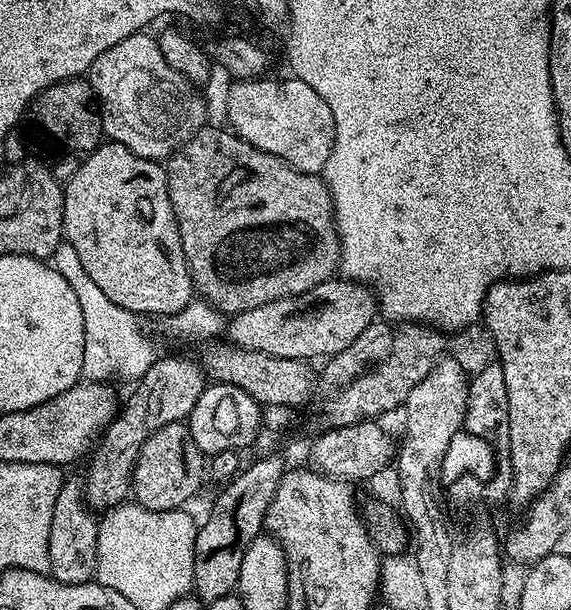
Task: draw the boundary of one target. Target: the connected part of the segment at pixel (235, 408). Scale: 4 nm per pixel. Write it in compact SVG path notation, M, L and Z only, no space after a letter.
M210 382L200 398L196 398L196 406L192 406L188 427L192 442L196 442L202 453L211 458L221 451L242 450L245 444L252 443L254 435L263 427L262 408L240 386Z

